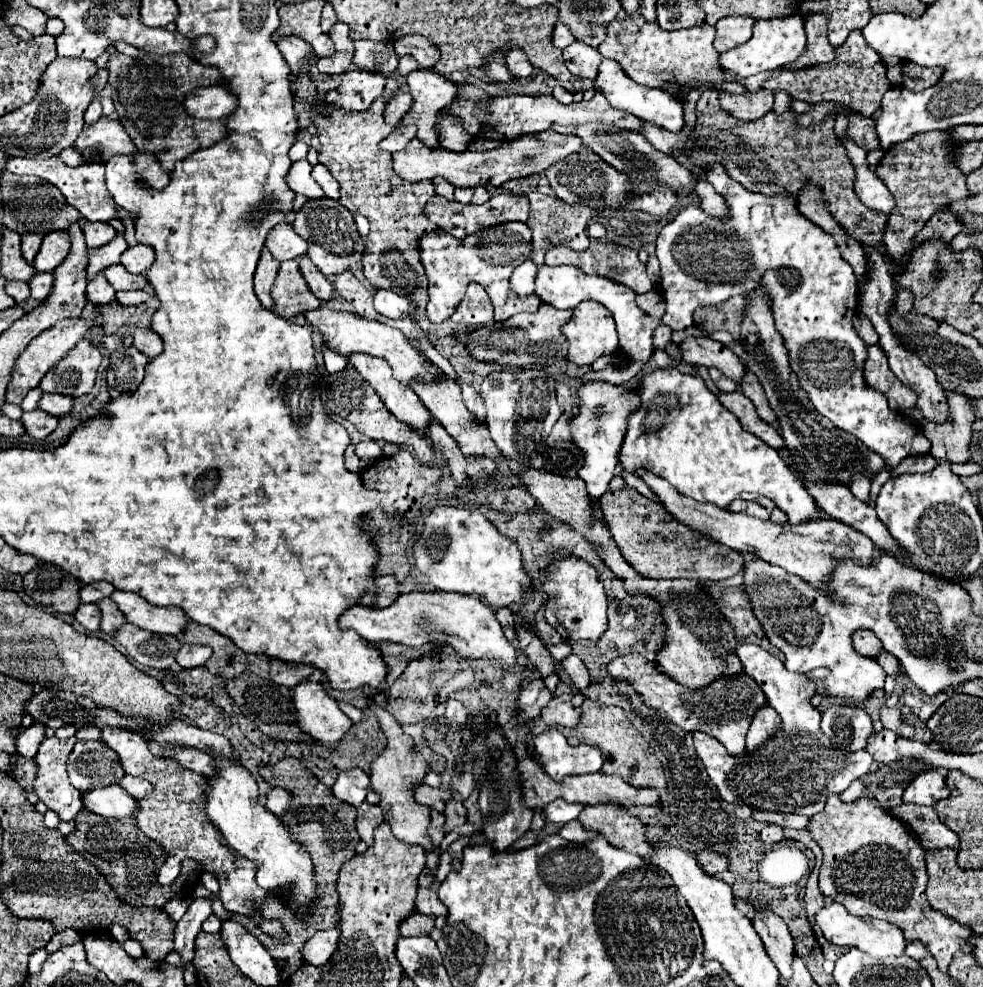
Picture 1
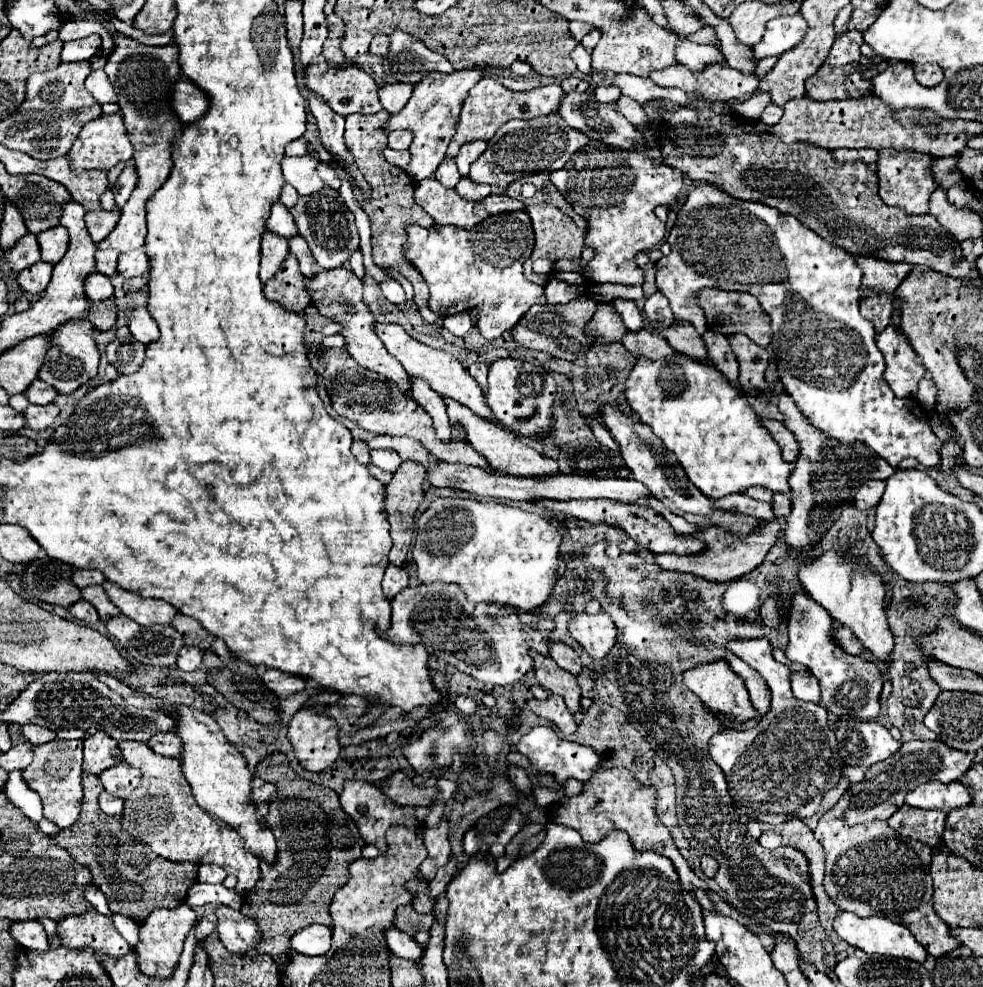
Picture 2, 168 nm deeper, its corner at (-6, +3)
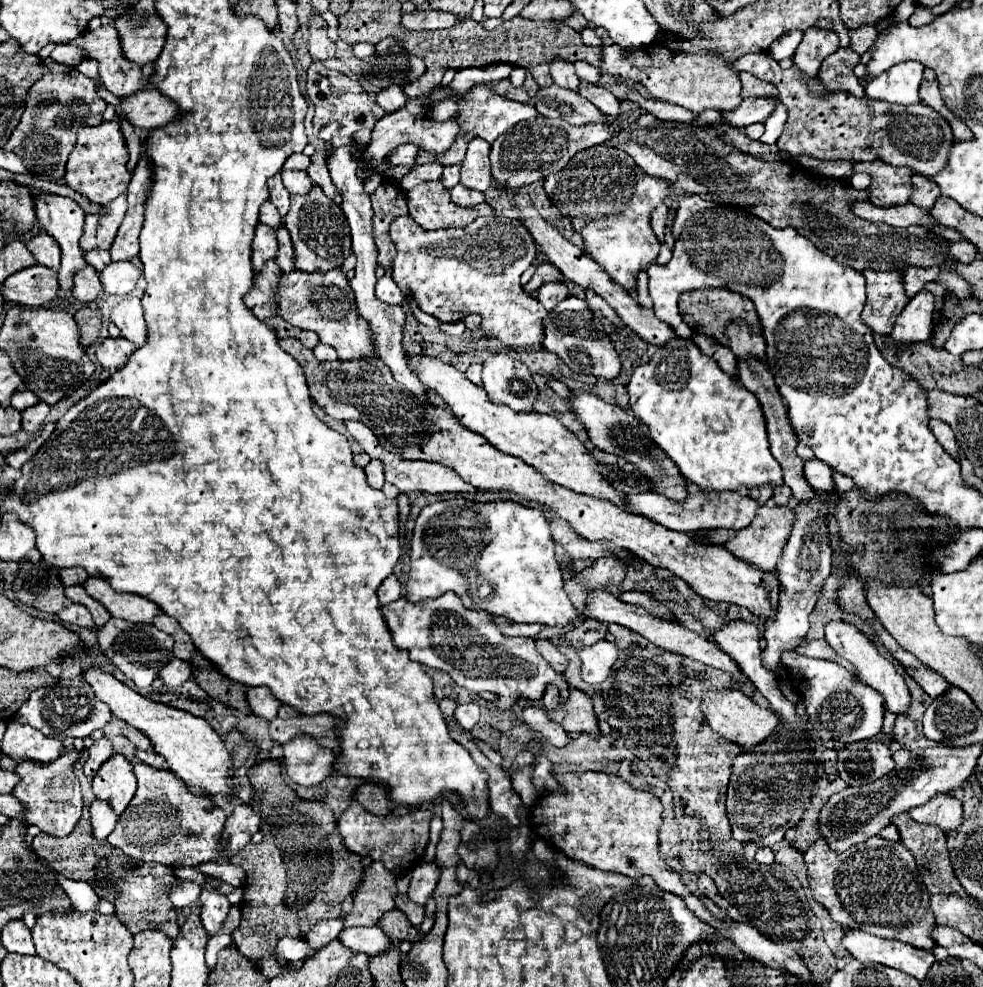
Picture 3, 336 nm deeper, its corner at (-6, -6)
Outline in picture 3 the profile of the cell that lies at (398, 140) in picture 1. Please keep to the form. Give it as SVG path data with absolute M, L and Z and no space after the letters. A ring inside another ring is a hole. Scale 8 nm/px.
M403 144L403 146L399 146L399 148L395 148L393 152L389 152L389 156L387 156L387 160L393 164L393 166L411 166L413 162L415 162L415 158L417 158L417 148L413 146L413 144Z

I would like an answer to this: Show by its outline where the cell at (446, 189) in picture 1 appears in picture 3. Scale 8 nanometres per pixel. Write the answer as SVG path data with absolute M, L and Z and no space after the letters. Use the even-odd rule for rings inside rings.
M445 166L443 168L441 182L445 188L453 188L459 182L459 170L461 170L461 166Z

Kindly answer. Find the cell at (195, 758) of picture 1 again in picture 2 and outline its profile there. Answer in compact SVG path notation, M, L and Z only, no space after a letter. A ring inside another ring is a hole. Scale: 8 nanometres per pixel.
M161 733L161 735L155 735L151 741L147 741L147 745L159 753L159 755L165 755L165 757L175 757L179 759L181 753L183 753L183 741L179 735L175 733Z

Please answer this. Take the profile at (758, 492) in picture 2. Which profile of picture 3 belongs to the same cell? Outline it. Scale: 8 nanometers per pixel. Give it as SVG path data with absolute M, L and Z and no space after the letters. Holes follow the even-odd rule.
M759 486L759 488L749 488L747 496L755 498L759 504L767 504L773 496L773 488L771 486Z

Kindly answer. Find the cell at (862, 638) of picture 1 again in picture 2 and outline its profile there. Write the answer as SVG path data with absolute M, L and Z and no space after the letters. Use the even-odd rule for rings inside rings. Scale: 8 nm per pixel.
M839 625L839 627L835 627L833 637L841 643L841 647L843 647L847 653L851 653L851 655L861 655L861 657L867 657L867 655L869 655L869 651L867 651L867 649L863 647L863 643L855 637L855 633L851 633L851 629L845 629L843 625Z

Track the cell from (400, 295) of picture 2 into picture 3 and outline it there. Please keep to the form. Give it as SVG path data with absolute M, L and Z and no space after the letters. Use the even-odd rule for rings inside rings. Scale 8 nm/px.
M391 276L377 280L375 296L385 304L403 304L403 292L399 290L399 286L395 286L395 280Z

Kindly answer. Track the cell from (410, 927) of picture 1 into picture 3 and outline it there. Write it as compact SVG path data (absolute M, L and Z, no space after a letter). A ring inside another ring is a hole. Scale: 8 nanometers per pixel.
M389 910L387 914L381 916L379 924L377 924L393 942L401 942L401 940L407 940L407 942L419 942L425 934L419 932L419 928L415 928L407 916L401 912L401 910Z

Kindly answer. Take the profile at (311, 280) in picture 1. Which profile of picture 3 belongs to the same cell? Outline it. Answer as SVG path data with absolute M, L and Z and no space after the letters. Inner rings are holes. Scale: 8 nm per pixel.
M279 226L275 230L277 234L277 242L279 242L279 250L277 250L277 256L275 256L275 262L279 264L281 272L291 272L295 270L293 268L293 246L291 246L291 240L289 240L289 234L287 234L287 228L285 226Z

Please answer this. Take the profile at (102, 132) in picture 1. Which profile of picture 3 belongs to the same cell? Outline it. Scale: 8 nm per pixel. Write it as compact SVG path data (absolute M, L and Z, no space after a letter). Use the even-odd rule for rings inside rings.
M117 120L101 122L99 126L93 128L83 126L77 132L77 142L67 160L65 182L79 194L87 196L91 202L105 206L107 202L111 202L113 198L127 190L127 184L131 180L131 174L127 172L127 160L129 160L127 146Z

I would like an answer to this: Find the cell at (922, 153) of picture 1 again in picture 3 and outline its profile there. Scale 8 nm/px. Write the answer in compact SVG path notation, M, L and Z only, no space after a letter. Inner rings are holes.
M855 162L853 172L867 172L871 176L871 202L875 206L897 206L909 202L911 170L887 166L885 162Z

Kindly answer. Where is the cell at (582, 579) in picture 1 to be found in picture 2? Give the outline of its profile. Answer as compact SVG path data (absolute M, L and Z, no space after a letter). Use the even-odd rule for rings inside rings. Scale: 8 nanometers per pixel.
M601 609L595 615L573 615L569 619L569 633L593 657L601 659L615 645L615 623Z

